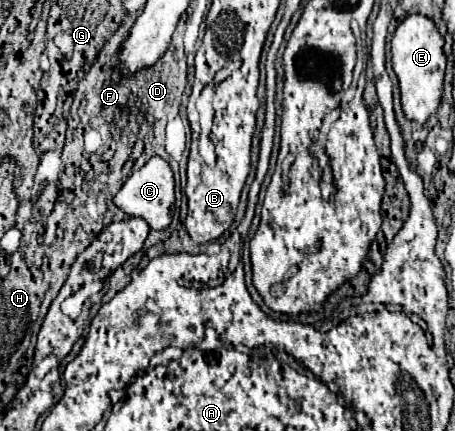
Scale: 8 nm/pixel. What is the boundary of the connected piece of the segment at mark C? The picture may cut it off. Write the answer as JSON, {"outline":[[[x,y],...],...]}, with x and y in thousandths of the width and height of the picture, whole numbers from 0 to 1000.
{"outline":[[[334,362],[303,399],[273,422],[264,445],[251,455],[251,473],[286,501],[316,506],[334,534],[360,534],[374,520],[374,478],[382,473],[382,404],[365,371]]]}

